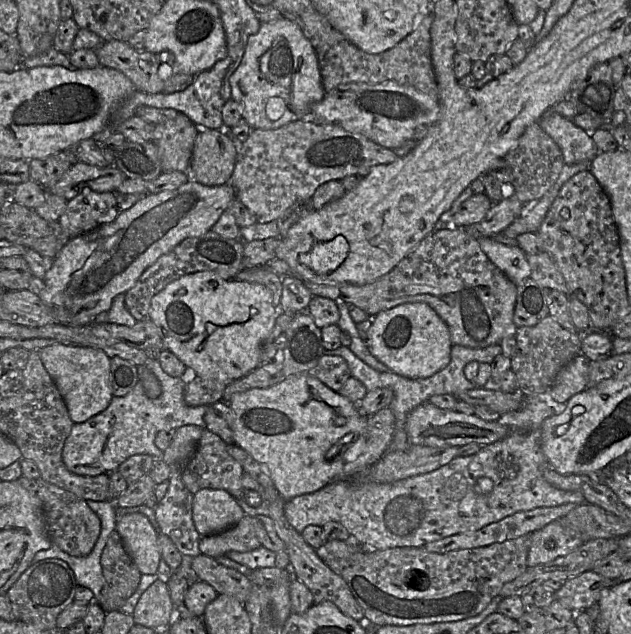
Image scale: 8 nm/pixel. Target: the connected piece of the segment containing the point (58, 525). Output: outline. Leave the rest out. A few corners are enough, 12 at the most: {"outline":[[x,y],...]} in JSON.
{"outline":[[42,478],[17,481],[42,502],[52,544],[92,551],[101,521],[84,499]]}

